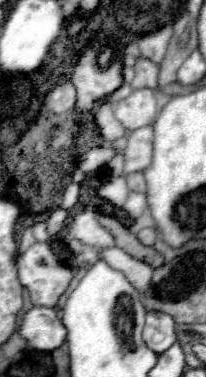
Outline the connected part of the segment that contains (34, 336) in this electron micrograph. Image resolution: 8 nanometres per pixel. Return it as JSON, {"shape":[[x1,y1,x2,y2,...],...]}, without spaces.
{"shape":[[31,308,23,314,23,320,21,320,21,326,19,326,19,334,21,338,27,340,27,346,33,348,33,350,41,350,41,352,51,352,55,348,59,348,63,342,65,342,65,336,67,336,67,330,65,326,61,324,59,316,55,314,53,308]]}

